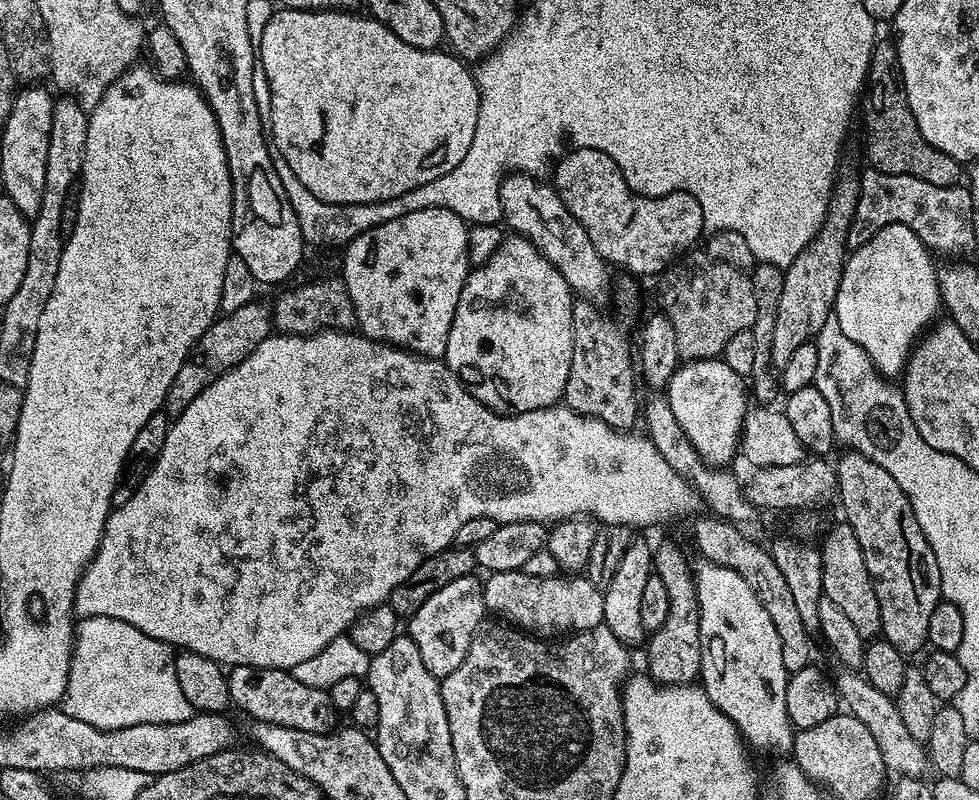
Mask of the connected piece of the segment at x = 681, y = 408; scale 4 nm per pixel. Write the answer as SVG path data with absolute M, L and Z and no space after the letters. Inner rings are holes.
M722 358L685 361L678 366L664 389L670 410L699 456L708 464L730 464L739 449L740 432L748 409L748 390L743 380Z

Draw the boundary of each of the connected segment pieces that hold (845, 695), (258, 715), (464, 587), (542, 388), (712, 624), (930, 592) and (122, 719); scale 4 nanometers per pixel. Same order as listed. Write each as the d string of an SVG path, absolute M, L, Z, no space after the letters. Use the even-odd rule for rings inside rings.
M841 667L840 673L835 673L834 683L836 685L837 697L842 701L846 712L870 730L872 737L878 742L884 764L889 773L896 772L897 777L918 776L923 777L924 771L929 771L928 753L925 745L906 730L902 723L902 714L898 714L898 706L893 697L882 694L882 690L874 690L870 682L864 677L863 671ZM845 704L845 706L844 706Z
M238 666L227 673L228 699L233 705L245 708L252 720L286 726L290 730L331 732L337 727L338 713L327 691L314 686L302 686L291 671L282 668Z
M470 575L457 578L450 582L450 586L442 586L442 590L438 590L438 594L430 594L430 598L426 598L426 602L422 602L407 621L407 635L418 646L418 654L422 654L422 666L426 666L434 677L449 676L462 666L462 658L466 658L466 650L470 650L474 634L485 623L484 585L476 579L475 575Z
M508 234L503 237L501 244L494 254L491 254L486 263L473 267L469 271L466 282L462 286L462 294L458 298L458 306L454 310L454 322L450 326L450 334L446 342L446 350L443 359L449 368L468 385L468 392L474 398L478 398L480 404L491 408L494 412L501 414L515 414L518 412L529 412L539 408L550 408L559 405L564 398L566 390L566 378L570 378L572 369L572 305L574 293L569 288L566 278L547 260L541 256L537 248L532 245L525 236Z
M700 562L700 565L695 565L694 575L696 577L696 593L698 594L698 614L700 615L699 683L710 698L710 702L714 702L714 706L718 710L722 710L722 714L726 714L726 718L730 718L730 722L734 722L736 731L740 733L749 749L755 750L757 748L760 752L791 753L793 751L794 729L790 722L790 714L786 714L786 686L790 673L786 670L786 665L782 663L782 638L778 638L778 630L774 630L774 622L770 622L770 614L766 614L762 602L758 602L758 594L754 594L754 590L750 590L750 586L746 586L746 578L742 578L742 574L738 574L726 566Z
M844 450L841 453L840 461L835 461L834 464L836 492L844 507L843 519L858 537L858 546L862 546L862 558L866 558L866 570L870 570L870 578L874 582L874 594L878 594L878 610L882 613L880 636L888 640L894 650L911 654L928 644L930 614L934 614L934 606L938 606L942 599L934 550L930 550L930 542L926 542L926 534L922 534L922 526L918 526L918 518L914 518L914 510L906 494L902 494L902 486L890 478L889 472L882 470L878 462L870 462L870 458L861 452Z
M85 616L75 625L68 691L62 708L74 718L105 730L135 724L173 724L184 722L194 714L190 702L186 702L186 694L182 694L182 686L178 686L173 649L158 638L150 638L150 634L144 634L130 622L105 616Z

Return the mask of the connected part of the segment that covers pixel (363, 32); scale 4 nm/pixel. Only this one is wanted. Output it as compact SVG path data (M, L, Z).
M280 8L273 11L272 17L263 21L262 27L258 32L258 68L264 72L264 76L268 82L270 92L270 102L268 103L267 123L270 126L270 144L275 151L280 152L286 162L290 164L290 170L294 170L294 175L310 190L312 194L316 194L322 202L326 203L378 203L384 199L397 198L400 194L406 194L410 190L414 190L418 186L426 186L426 182L434 182L434 178L441 172L449 172L454 170L454 166L458 166L458 162L462 162L462 158L466 155L466 150L470 150L470 142L474 142L474 126L478 126L478 89L476 87L476 77L470 71L469 65L465 61L457 58L455 55L449 54L444 50L433 50L427 52L421 48L414 46L406 46L406 42L402 42L402 38L398 38L398 34L391 32L382 22L372 19L367 14L361 16L352 10L309 10L306 8Z

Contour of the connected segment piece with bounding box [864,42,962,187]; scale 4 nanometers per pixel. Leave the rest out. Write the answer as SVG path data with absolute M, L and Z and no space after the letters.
M877 43L868 67L867 83L870 87L867 89L868 101L864 104L864 152L868 155L868 164L886 174L913 175L933 186L959 185L961 161L950 158L950 154L942 154L942 150L930 146L930 142L922 138L918 122L898 83L897 68L895 43Z

